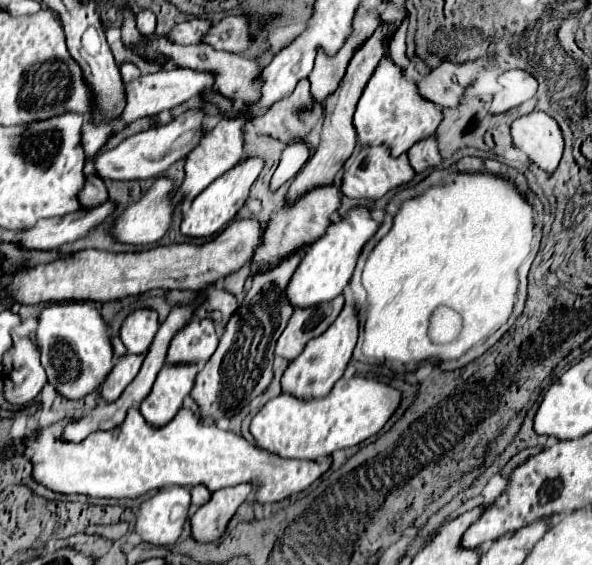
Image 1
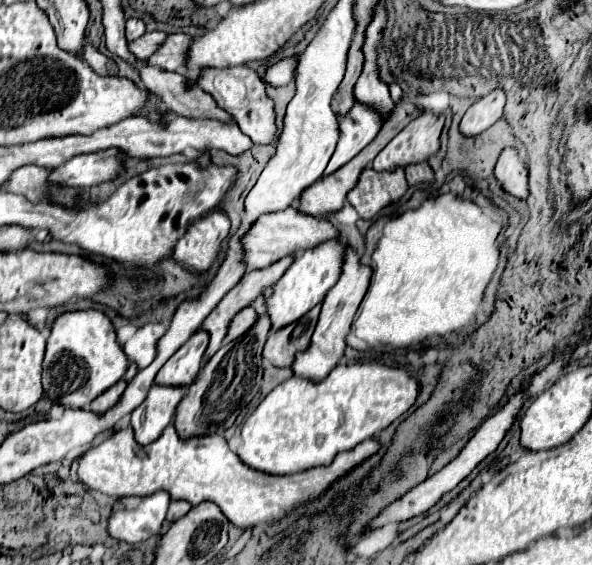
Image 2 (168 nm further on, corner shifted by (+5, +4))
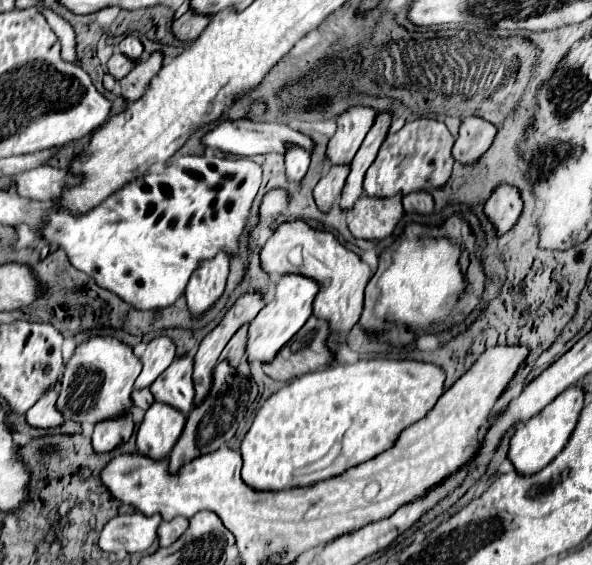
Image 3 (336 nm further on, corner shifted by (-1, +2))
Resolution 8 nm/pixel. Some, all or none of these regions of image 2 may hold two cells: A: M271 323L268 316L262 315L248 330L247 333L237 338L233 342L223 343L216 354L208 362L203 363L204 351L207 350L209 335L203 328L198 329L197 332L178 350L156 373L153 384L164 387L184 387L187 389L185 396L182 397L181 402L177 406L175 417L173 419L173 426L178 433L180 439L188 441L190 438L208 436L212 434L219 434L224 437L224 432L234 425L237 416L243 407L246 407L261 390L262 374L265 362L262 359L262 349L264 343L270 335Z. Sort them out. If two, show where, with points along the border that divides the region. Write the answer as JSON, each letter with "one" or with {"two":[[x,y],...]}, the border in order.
{"A":{"two":[[203,363],[195,380],[187,389]]}}

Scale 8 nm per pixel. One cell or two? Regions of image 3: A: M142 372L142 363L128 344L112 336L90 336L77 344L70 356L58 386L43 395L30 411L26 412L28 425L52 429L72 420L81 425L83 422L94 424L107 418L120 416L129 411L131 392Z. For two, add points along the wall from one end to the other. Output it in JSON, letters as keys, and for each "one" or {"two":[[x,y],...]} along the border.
{"A":{"two":[[58,386],[58,394],[54,405],[64,421]]}}

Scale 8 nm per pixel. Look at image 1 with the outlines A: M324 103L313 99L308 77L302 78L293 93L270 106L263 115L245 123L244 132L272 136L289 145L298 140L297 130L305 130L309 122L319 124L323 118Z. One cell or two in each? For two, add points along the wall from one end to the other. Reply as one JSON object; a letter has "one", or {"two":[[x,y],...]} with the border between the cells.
{"A":"one"}

